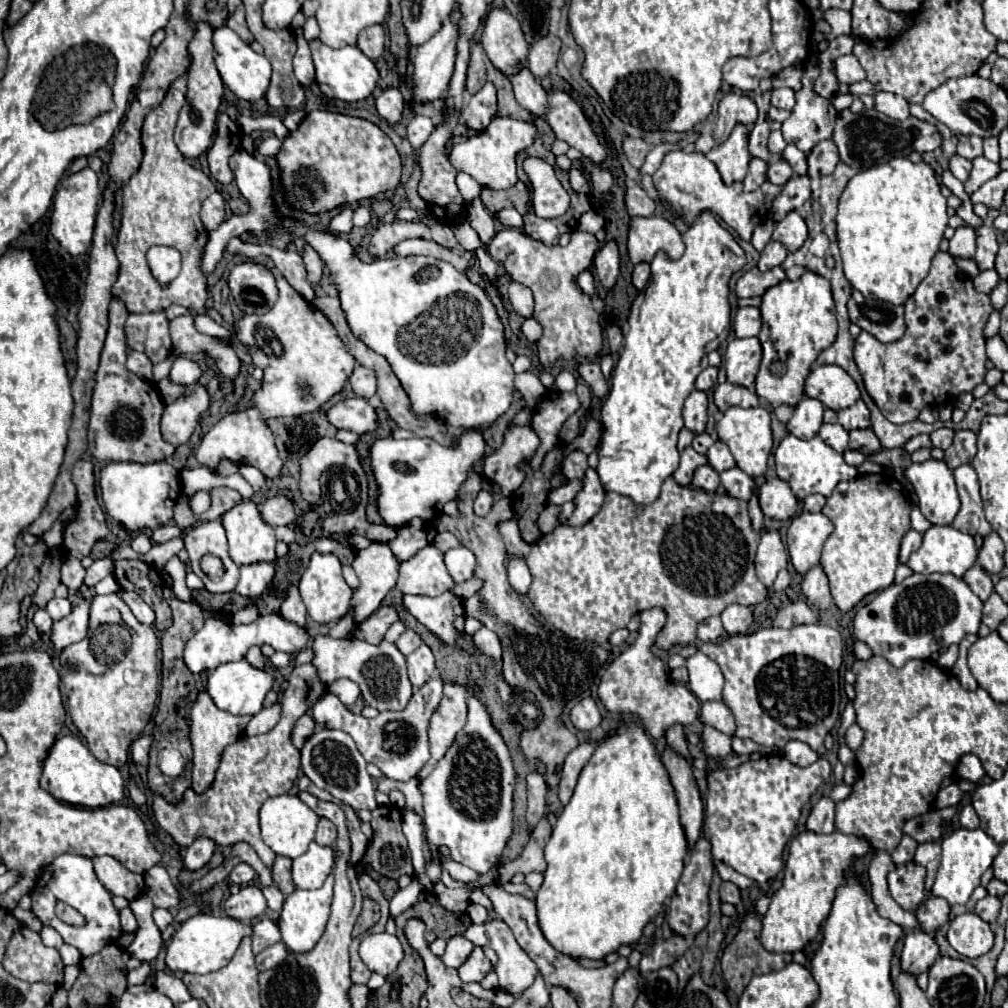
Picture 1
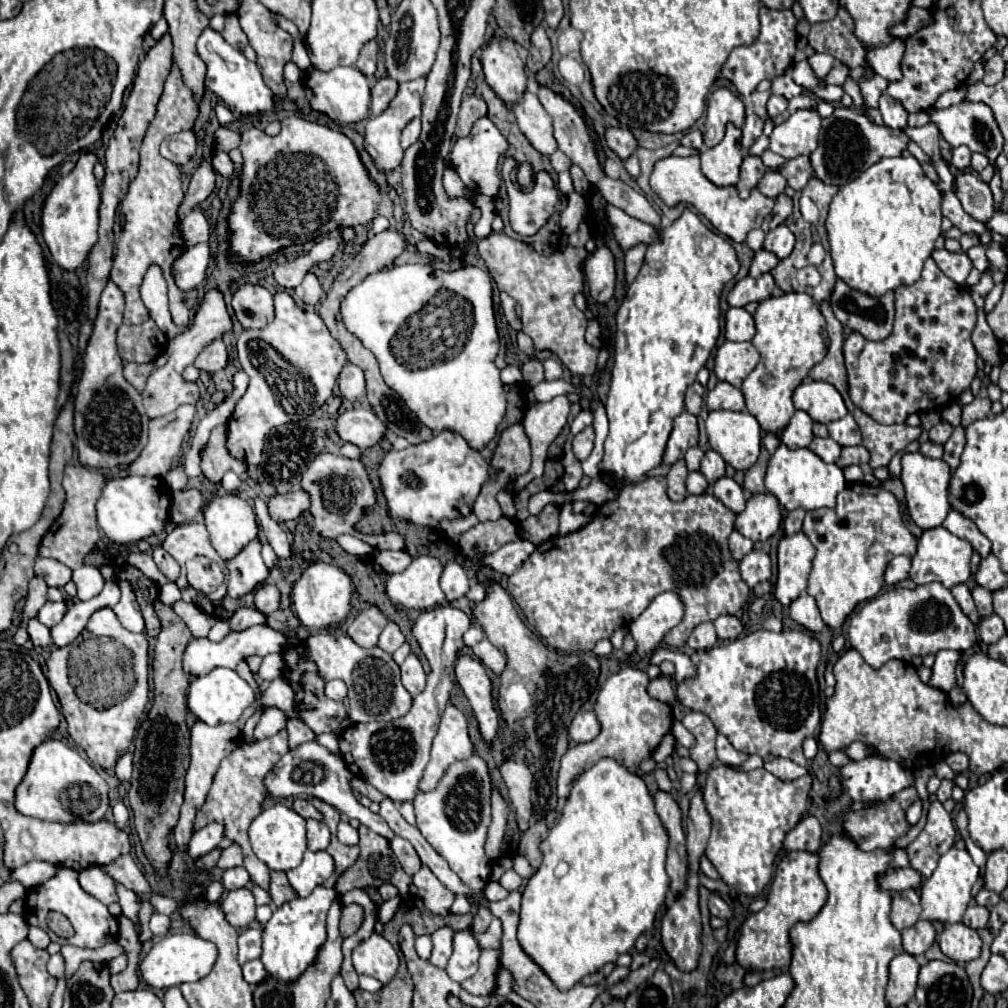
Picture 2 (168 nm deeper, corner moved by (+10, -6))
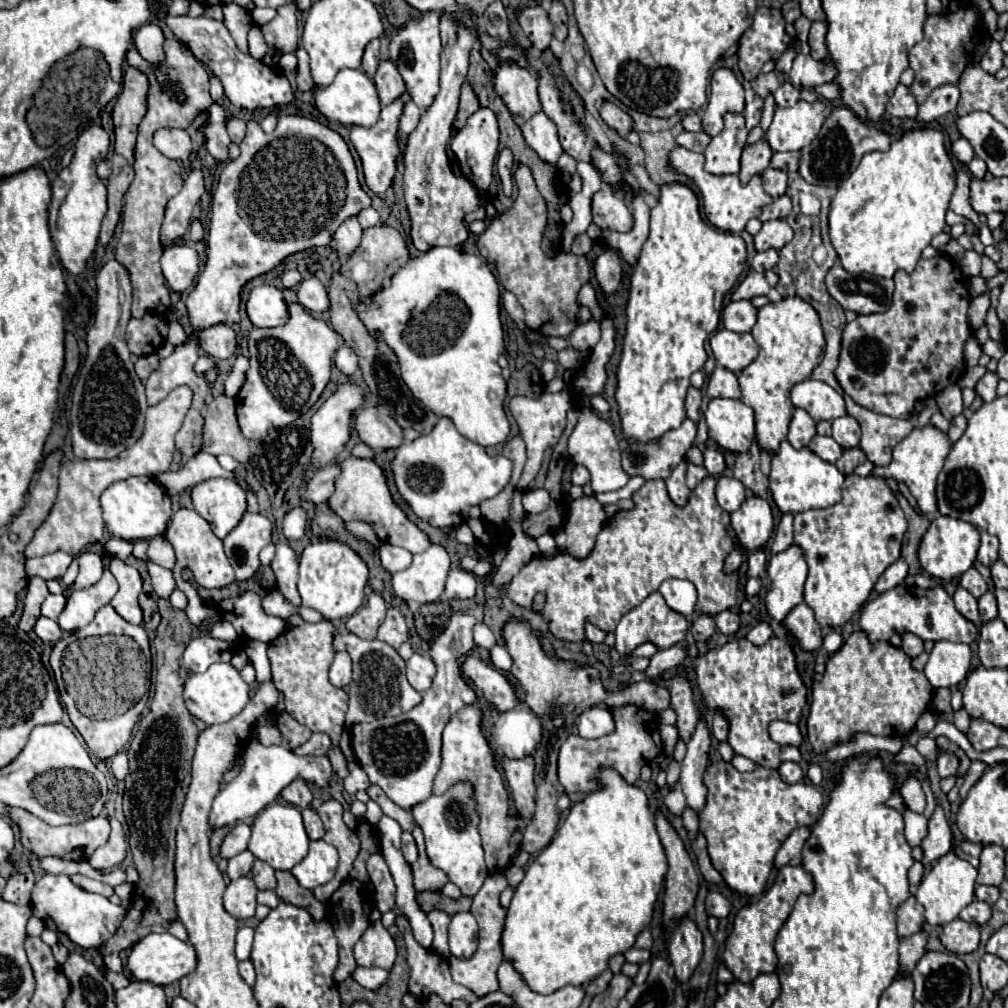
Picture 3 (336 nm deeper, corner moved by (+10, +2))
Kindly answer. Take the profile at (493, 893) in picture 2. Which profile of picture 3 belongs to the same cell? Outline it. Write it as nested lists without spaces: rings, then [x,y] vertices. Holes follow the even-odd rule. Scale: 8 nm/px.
[[[503,872],[497,874],[489,874],[485,884],[481,886],[481,890],[473,896],[473,906],[471,906],[471,914],[475,916],[477,924],[479,924],[479,948],[473,954],[473,958],[469,960],[459,960],[459,958],[449,958],[449,966],[451,966],[451,976],[457,984],[467,986],[469,990],[473,990],[475,994],[489,994],[495,992],[499,988],[499,980],[497,980],[497,968],[503,962],[503,948],[501,948],[501,934],[503,934],[503,924],[505,924],[505,910],[499,904],[499,894],[507,888],[507,880]]]

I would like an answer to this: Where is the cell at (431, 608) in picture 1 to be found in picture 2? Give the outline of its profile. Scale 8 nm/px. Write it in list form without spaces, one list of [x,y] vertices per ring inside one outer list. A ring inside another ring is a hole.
[[[437,606],[433,610],[421,612],[417,622],[413,624],[413,636],[417,638],[431,666],[431,674],[427,676],[427,688],[413,698],[413,706],[403,718],[391,722],[353,724],[351,734],[349,730],[345,730],[339,736],[341,756],[353,776],[367,780],[393,802],[411,802],[419,794],[419,780],[423,778],[423,770],[429,762],[431,742],[437,734],[441,714],[451,704],[449,698],[453,690],[453,662],[457,658],[457,652],[465,646],[463,634],[469,630],[469,626],[469,616],[453,606]]]

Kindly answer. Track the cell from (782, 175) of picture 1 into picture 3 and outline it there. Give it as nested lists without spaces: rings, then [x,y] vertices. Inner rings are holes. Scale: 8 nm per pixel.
[[[767,168],[767,170],[763,170],[761,178],[763,178],[763,190],[769,196],[779,198],[781,194],[785,194],[785,190],[787,190],[787,174],[783,170]]]

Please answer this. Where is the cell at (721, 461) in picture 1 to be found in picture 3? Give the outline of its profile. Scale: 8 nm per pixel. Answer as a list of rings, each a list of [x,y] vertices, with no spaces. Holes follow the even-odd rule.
[[[707,448],[705,450],[705,464],[707,472],[711,476],[721,476],[725,472],[725,460],[723,460],[723,452],[719,448]]]

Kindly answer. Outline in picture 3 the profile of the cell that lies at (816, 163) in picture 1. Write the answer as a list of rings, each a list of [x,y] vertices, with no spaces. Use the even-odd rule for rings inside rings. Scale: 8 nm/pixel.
[[[775,152],[771,158],[771,168],[779,168],[783,172],[797,172],[799,160],[801,152]]]

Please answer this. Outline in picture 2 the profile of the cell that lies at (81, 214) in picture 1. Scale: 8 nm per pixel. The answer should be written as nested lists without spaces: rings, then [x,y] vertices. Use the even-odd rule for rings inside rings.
[[[81,154],[75,168],[61,178],[46,198],[41,216],[41,233],[45,238],[53,260],[67,272],[75,272],[91,248],[97,242],[97,224],[99,224],[99,204],[101,194],[97,188],[97,180],[93,176],[93,166],[97,164],[95,154]]]

